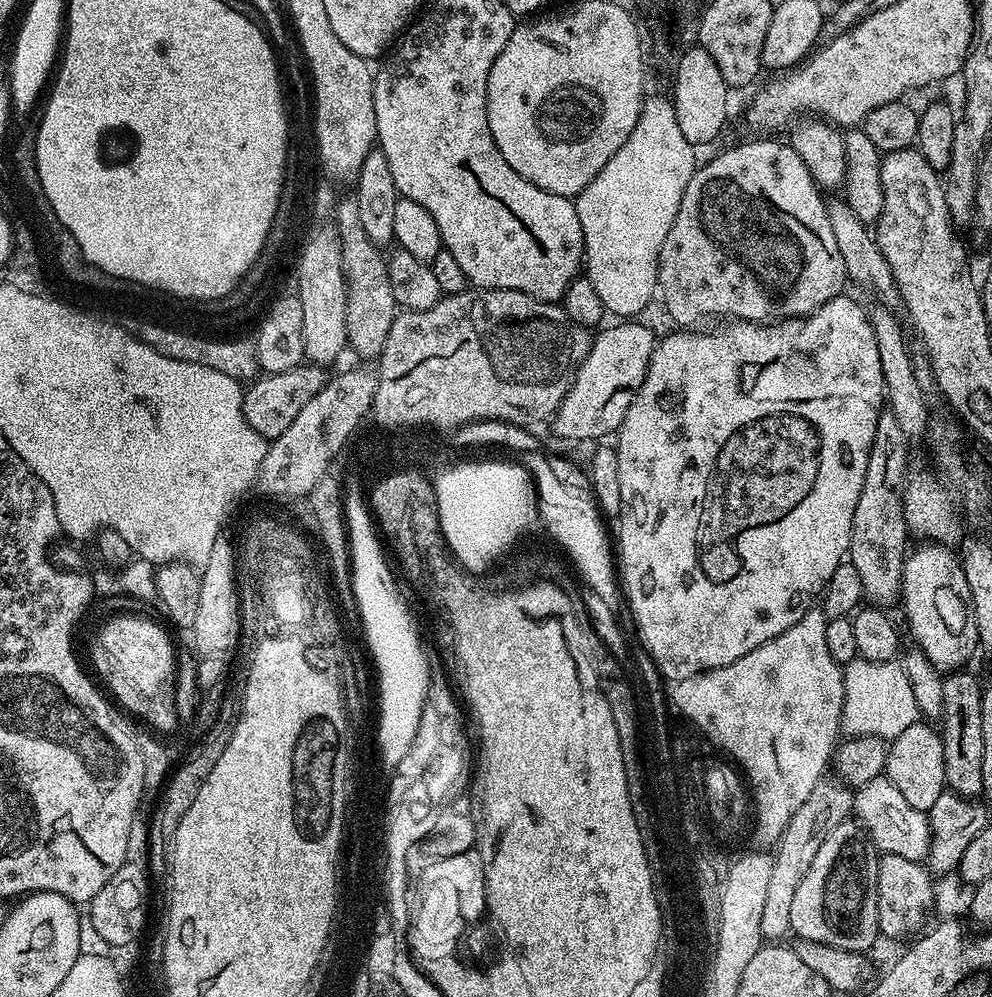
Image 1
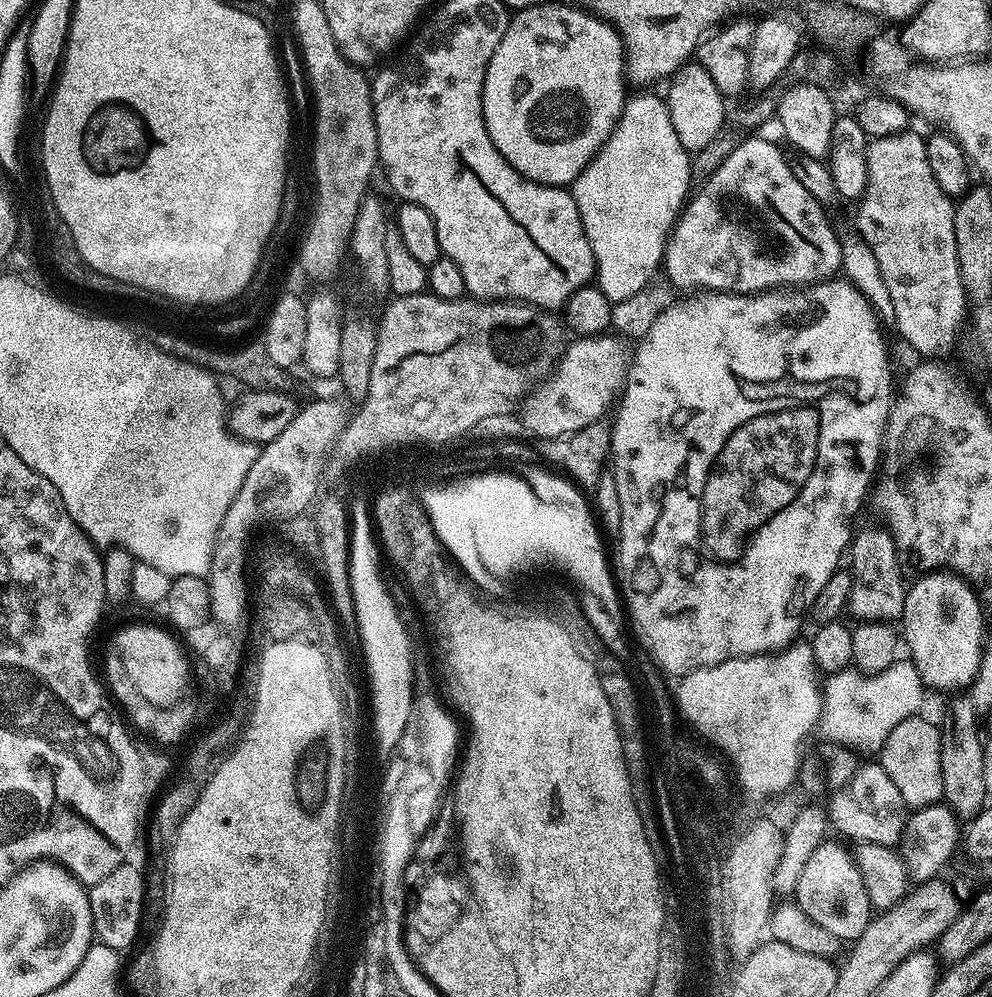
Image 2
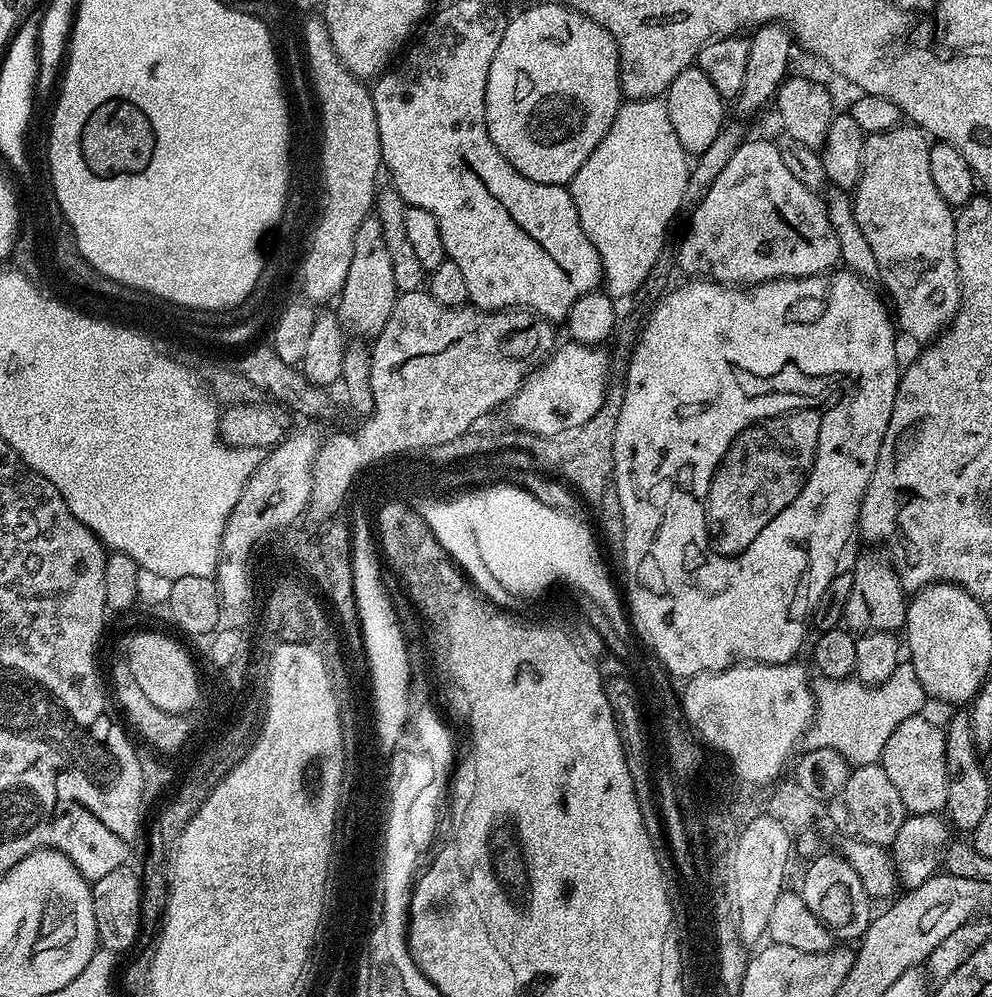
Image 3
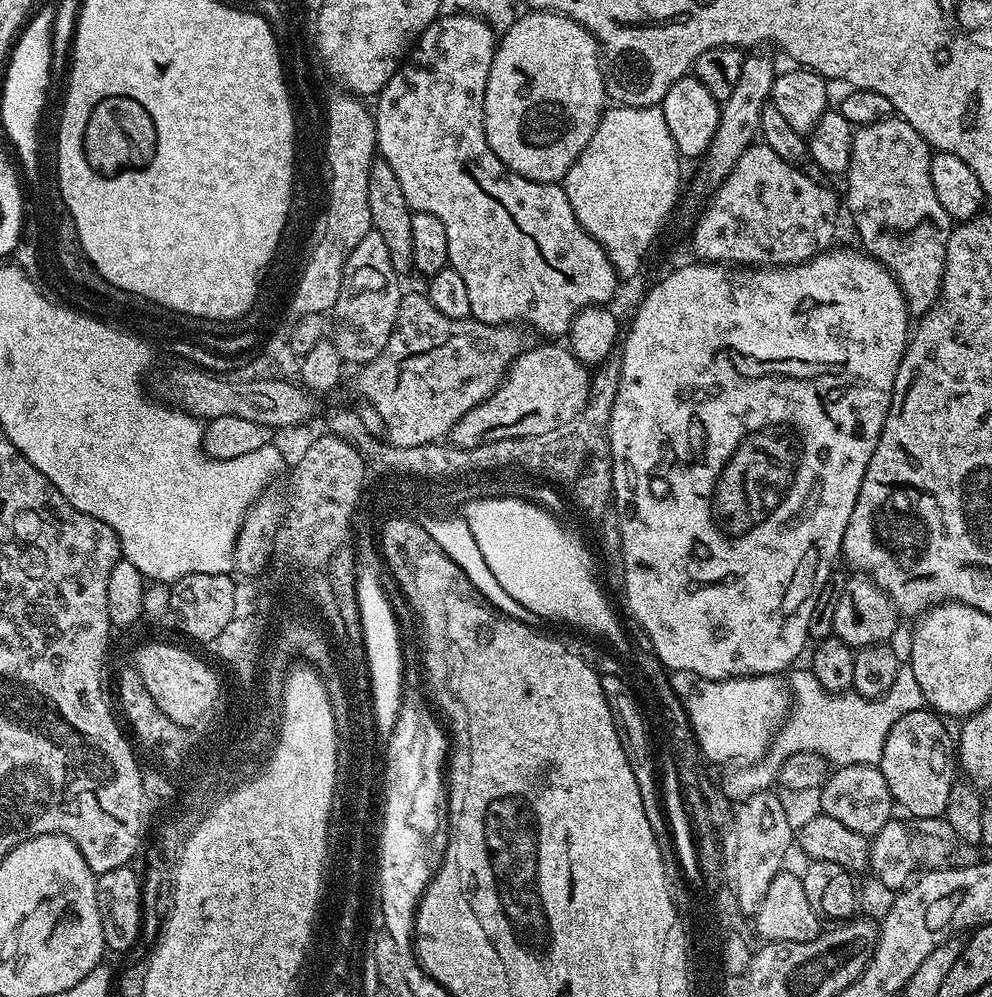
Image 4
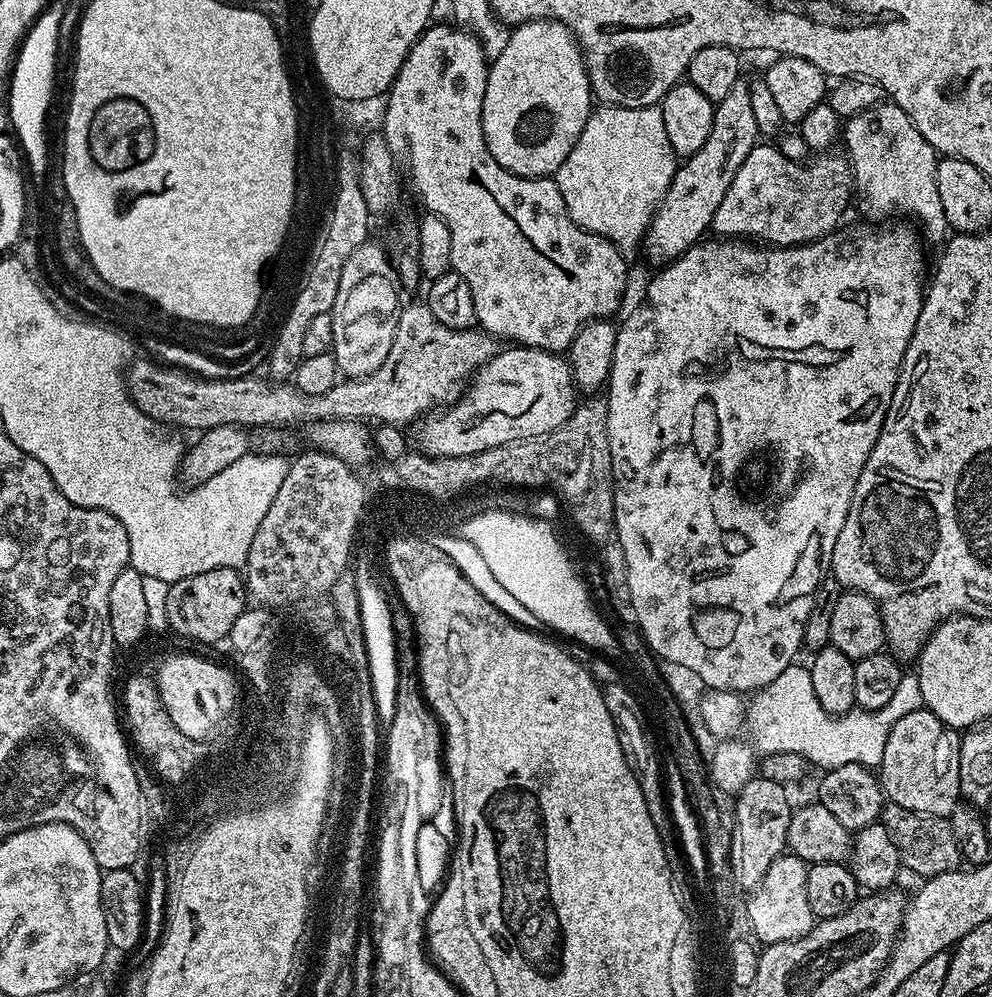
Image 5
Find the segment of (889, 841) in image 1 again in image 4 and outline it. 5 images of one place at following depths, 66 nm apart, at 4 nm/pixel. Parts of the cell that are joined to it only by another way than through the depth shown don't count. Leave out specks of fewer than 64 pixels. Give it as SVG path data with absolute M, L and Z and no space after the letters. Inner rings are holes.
M851 764L845 768L837 767L829 775L824 787L819 789L819 811L825 816L842 822L842 826L854 830L869 838L876 836L893 819L894 801L890 794L890 786L886 786L886 778L875 764Z

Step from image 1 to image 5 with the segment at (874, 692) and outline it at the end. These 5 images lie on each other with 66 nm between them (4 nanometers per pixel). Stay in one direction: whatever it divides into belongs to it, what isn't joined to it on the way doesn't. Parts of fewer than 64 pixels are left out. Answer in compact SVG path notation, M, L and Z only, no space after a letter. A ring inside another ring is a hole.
M793 662L770 682L761 688L747 701L746 708L752 711L752 732L756 736L768 736L776 748L792 748L790 754L798 754L809 765L820 767L820 770L862 764L865 768L875 769L882 762L890 730L898 718L924 707L922 690L914 674L901 675L894 690L894 698L877 712L865 712L863 708L853 707L851 712L833 715L822 710L818 696L814 694L814 682L810 682L807 667L800 662Z

